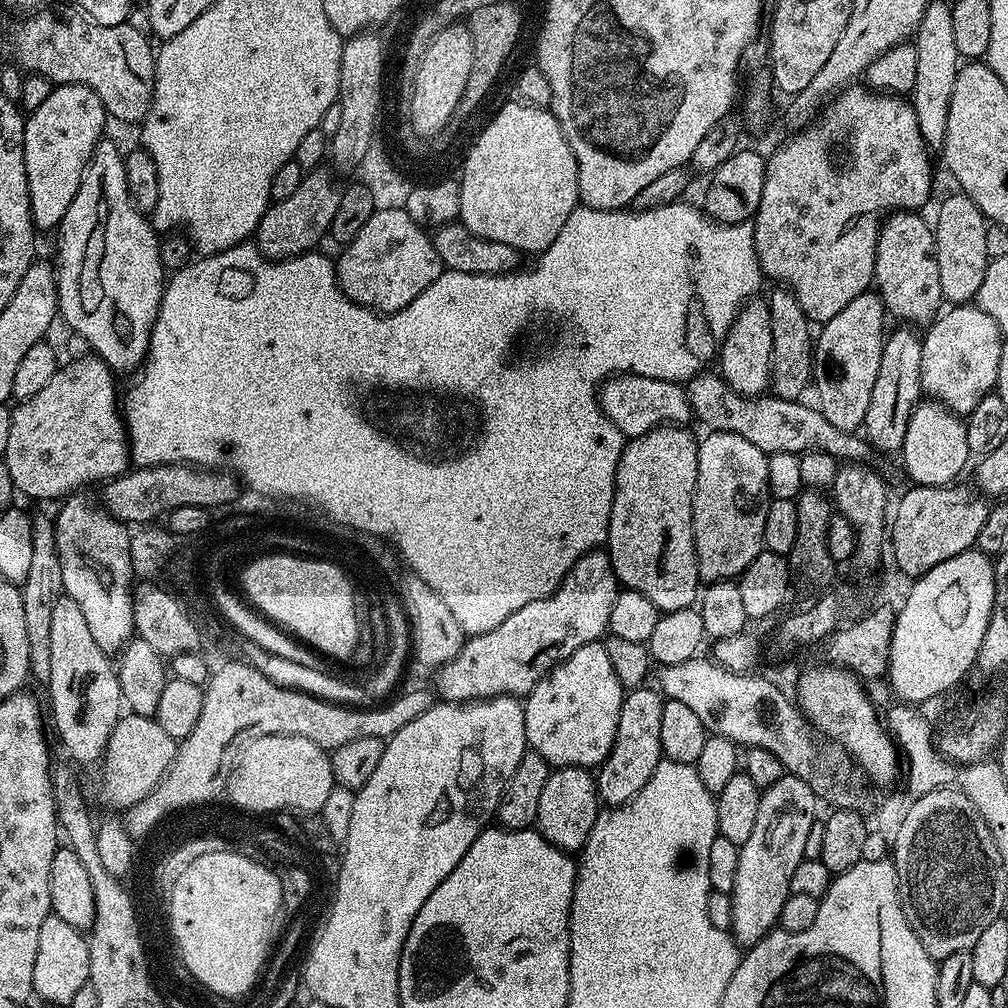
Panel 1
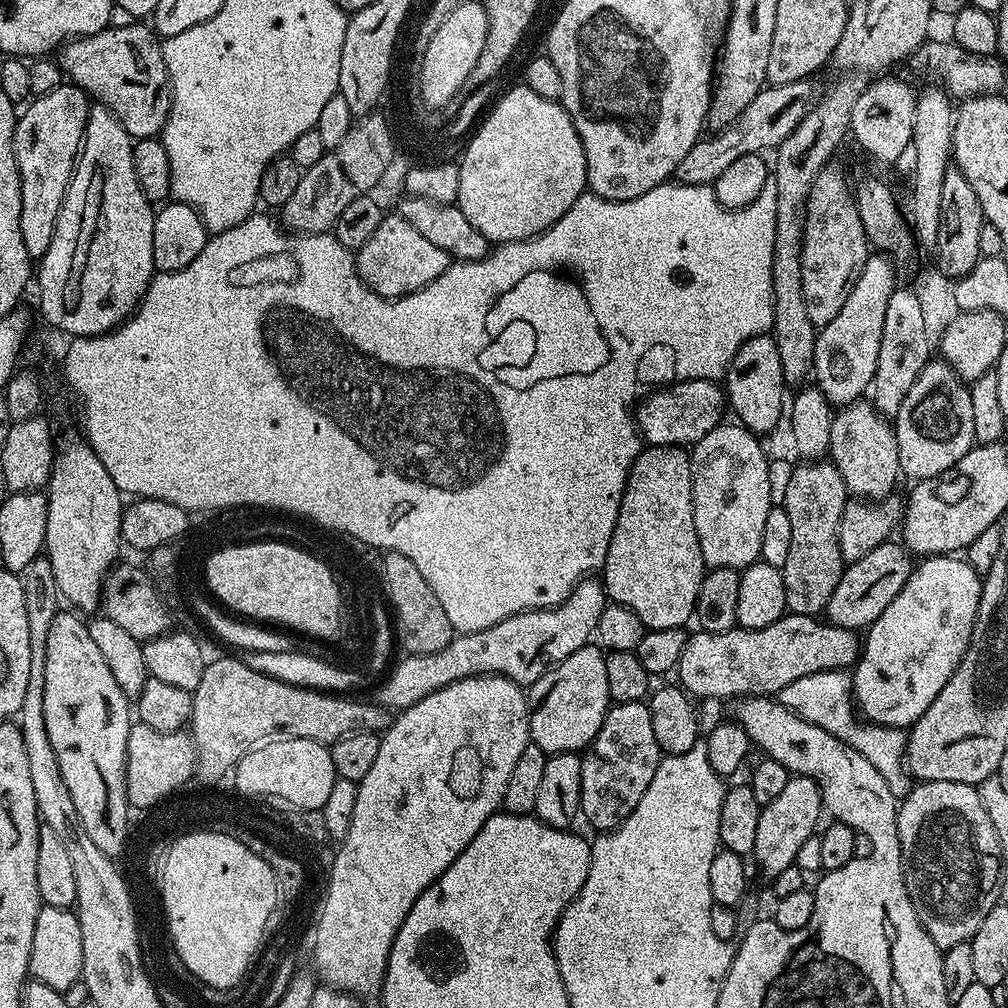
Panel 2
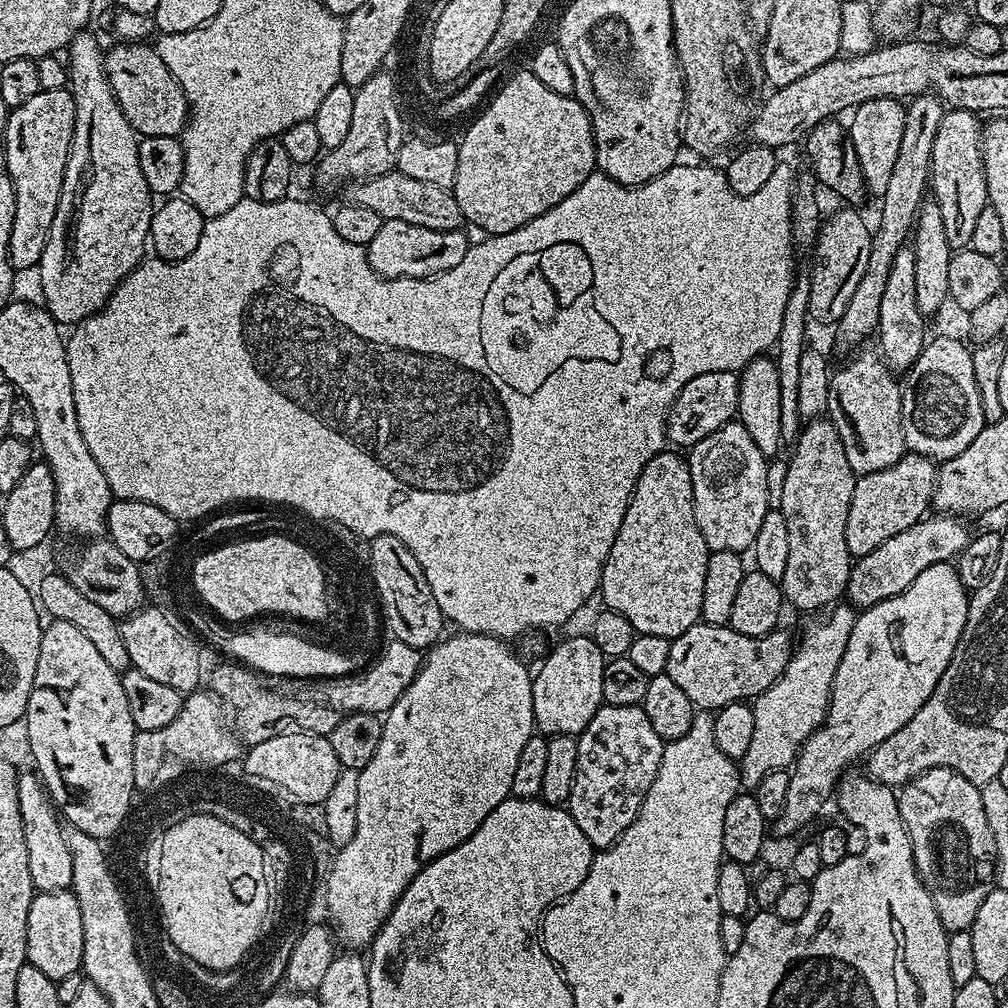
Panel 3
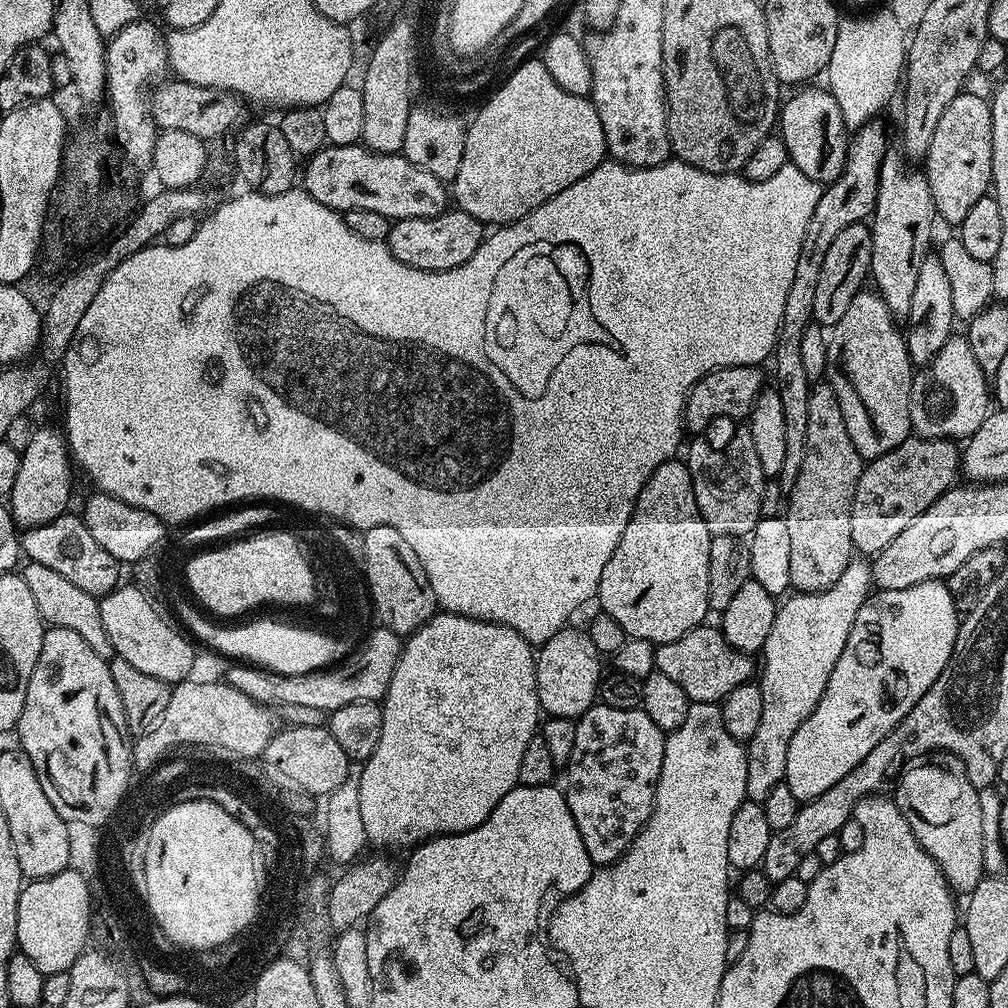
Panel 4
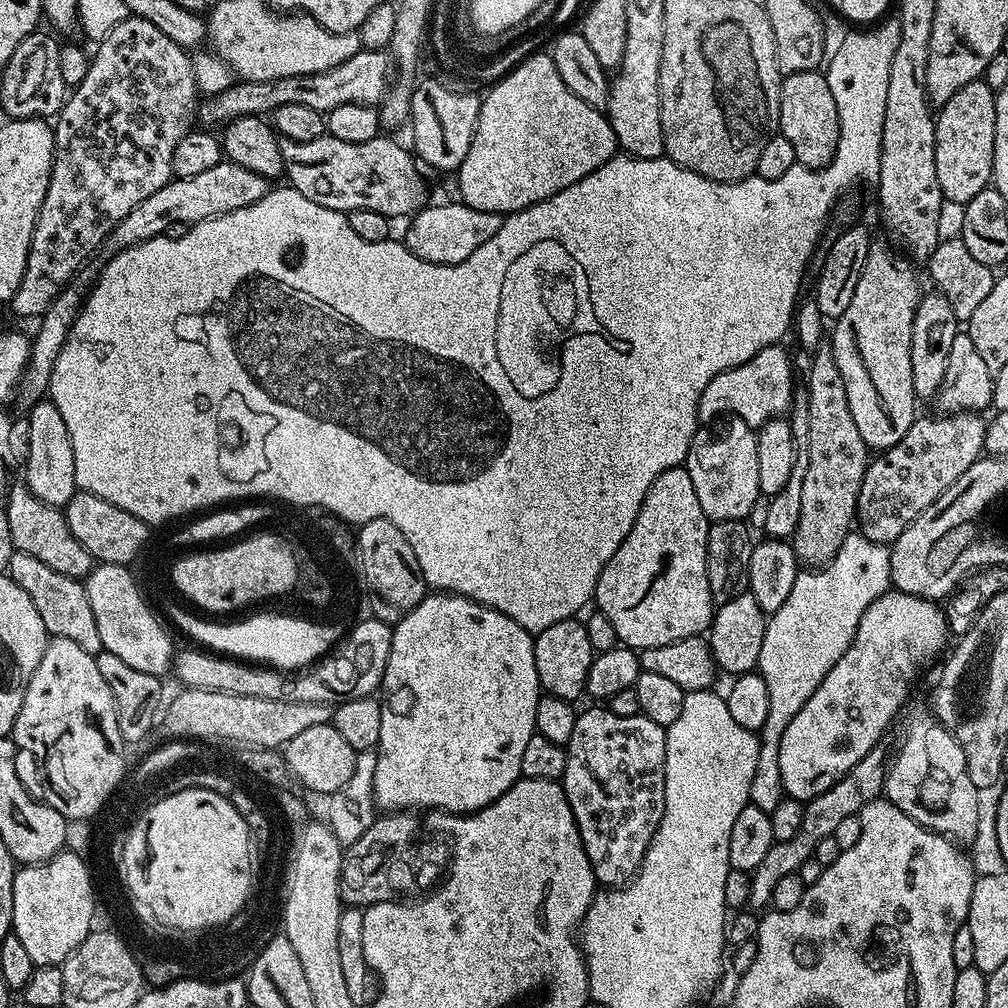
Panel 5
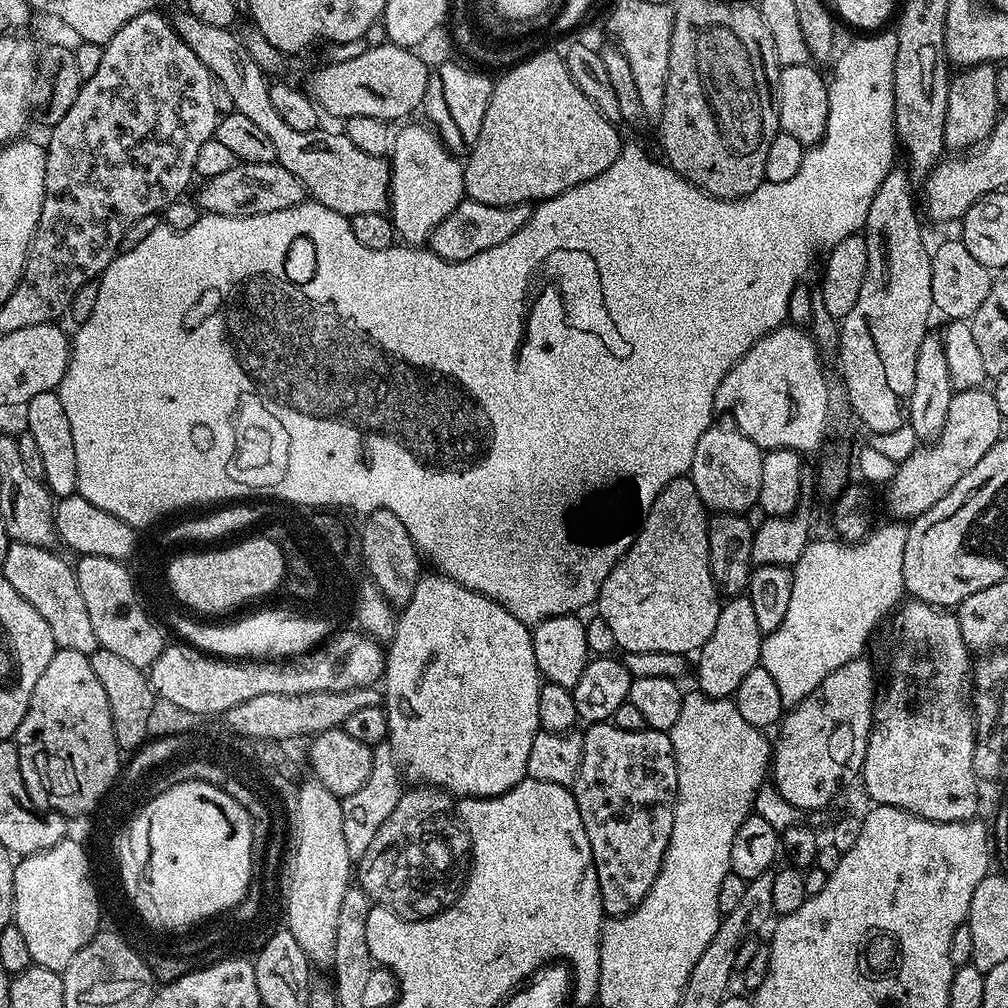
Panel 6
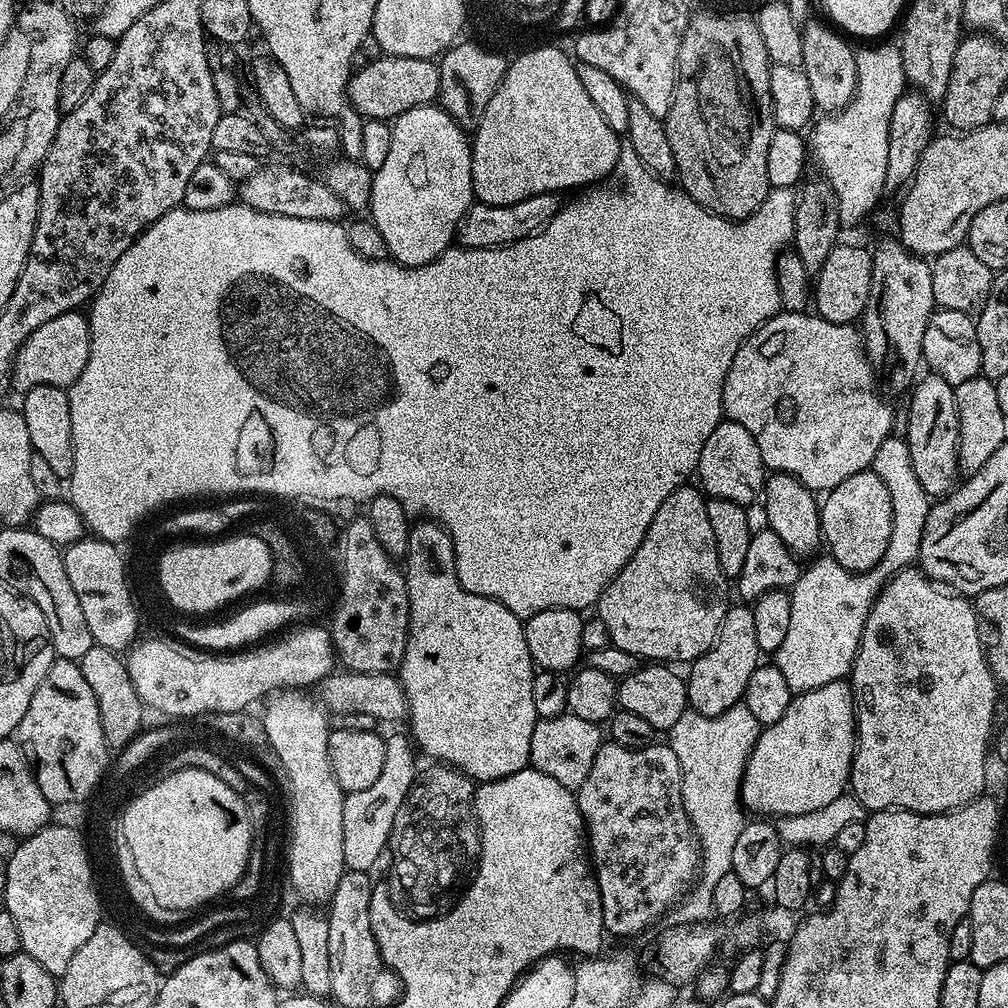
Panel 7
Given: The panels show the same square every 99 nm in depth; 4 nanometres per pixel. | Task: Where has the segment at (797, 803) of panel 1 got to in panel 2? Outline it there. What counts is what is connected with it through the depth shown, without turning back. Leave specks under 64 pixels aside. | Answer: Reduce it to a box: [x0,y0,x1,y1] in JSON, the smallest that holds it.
[754,775,822,874]

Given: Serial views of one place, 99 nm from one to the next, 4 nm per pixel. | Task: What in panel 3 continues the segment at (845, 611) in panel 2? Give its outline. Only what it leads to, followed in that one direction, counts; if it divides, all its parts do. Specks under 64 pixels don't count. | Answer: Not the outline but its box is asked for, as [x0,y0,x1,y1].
[847,514,970,610]

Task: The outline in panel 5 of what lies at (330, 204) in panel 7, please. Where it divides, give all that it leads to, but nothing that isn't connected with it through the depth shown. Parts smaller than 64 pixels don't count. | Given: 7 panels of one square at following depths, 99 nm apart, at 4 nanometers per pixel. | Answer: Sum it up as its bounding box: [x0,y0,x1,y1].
[102,162,269,258]

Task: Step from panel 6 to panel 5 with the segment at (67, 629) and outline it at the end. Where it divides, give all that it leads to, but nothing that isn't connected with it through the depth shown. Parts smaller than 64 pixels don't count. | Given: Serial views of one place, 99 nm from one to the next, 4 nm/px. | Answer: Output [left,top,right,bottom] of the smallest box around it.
[6,551,104,656]

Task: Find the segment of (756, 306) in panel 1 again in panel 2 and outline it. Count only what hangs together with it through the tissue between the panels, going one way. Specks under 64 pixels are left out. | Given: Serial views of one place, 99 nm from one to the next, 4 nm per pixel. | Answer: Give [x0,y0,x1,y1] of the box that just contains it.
[726,334,786,434]

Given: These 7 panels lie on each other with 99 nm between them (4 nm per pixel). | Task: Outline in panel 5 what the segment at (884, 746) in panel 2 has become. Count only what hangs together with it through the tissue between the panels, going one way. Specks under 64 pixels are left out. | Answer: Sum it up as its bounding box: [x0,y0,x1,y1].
[748,534,891,814]

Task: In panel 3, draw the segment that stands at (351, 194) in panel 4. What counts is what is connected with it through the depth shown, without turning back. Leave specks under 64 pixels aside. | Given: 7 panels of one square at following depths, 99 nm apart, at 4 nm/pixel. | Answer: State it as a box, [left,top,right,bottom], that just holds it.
[351,170,462,231]

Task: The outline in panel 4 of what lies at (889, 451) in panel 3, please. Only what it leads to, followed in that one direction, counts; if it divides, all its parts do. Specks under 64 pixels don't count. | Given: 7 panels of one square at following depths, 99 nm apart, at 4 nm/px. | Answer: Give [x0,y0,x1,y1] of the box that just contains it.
[826,290,914,461]

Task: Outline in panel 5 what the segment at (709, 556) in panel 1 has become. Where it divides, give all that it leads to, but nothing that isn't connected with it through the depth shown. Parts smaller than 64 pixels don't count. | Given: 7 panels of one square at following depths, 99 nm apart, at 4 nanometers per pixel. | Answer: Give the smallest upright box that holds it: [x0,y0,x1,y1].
[686,419,762,521]

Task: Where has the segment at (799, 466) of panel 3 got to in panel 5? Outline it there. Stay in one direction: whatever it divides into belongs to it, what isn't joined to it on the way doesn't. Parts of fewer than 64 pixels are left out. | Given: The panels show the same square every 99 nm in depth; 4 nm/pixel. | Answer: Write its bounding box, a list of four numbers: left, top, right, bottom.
[792,341,868,568]

